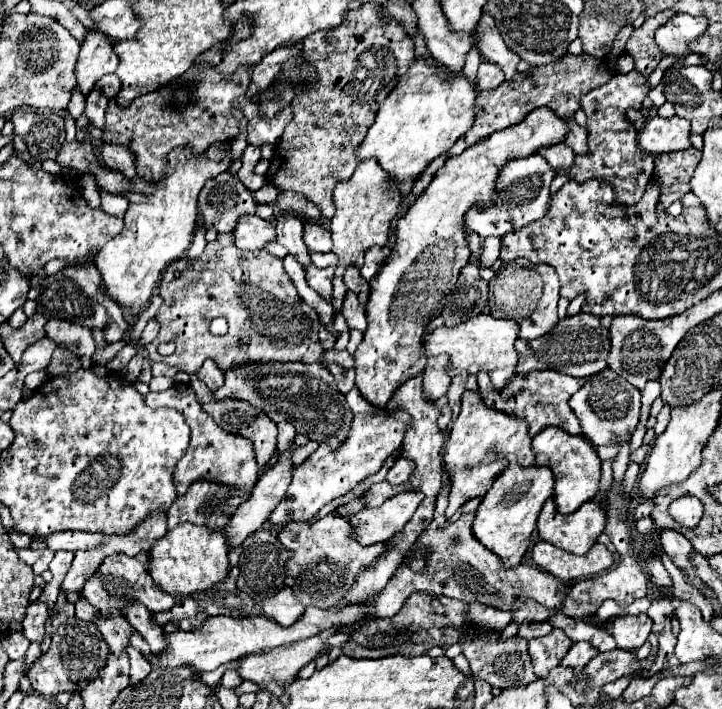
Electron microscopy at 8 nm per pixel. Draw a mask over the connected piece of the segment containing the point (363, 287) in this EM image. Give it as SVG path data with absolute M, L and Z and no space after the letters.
M354 264L350 268L346 268L346 274L344 274L344 284L348 290L356 292L358 294L358 300L362 304L366 304L368 296L370 296L370 286L368 282L360 276L360 268L354 268Z

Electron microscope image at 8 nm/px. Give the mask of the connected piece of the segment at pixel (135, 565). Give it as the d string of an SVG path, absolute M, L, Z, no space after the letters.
M114 552L114 556L108 556L102 562L102 568L98 568L98 572L94 572L94 576L90 576L84 582L80 596L86 598L98 612L108 612L110 608L114 608L120 614L124 614L124 610L130 606L130 602L142 602L150 612L170 610L176 604L176 598L162 592L154 584L152 576L146 572L146 556L148 556L148 552L142 552L138 556L132 556L132 558L126 554Z

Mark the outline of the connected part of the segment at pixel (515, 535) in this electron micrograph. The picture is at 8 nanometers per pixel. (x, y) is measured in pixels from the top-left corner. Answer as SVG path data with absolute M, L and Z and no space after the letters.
M514 466L506 468L502 476L492 484L492 488L486 492L482 504L476 510L474 518L474 536L490 548L494 554L498 554L504 560L504 566L514 568L520 564L522 556L528 548L532 548L534 532L536 532L536 518L542 510L542 504L552 496L554 492L554 472L546 466Z

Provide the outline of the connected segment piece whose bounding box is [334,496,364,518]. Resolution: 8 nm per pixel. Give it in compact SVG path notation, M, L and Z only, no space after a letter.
M356 496L356 498L348 500L344 506L338 506L338 508L334 510L334 514L342 516L342 518L350 518L352 514L360 512L360 510L362 510L362 506L364 506L364 496Z

